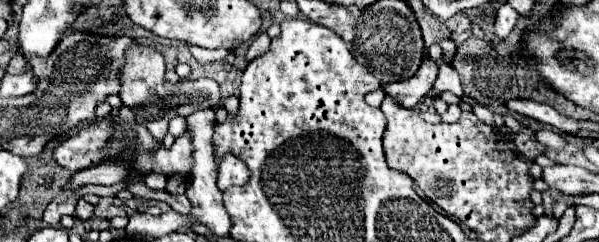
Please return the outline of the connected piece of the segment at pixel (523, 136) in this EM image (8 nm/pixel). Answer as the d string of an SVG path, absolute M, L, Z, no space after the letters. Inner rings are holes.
M524 128L518 134L512 134L516 142L516 152L522 152L526 160L534 160L538 154L544 152L544 146L534 138L534 132L530 128Z

